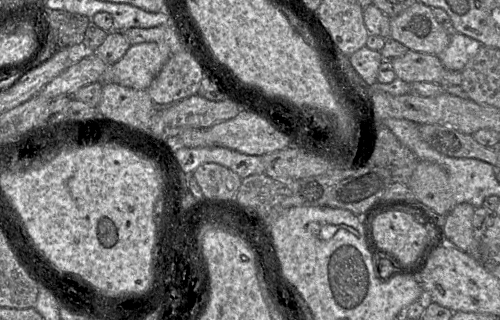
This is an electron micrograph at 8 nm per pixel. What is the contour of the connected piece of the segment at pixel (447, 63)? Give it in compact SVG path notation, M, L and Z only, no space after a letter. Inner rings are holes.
M454 32L451 34L449 45L437 56L447 70L461 72L481 46L482 43L478 40Z

